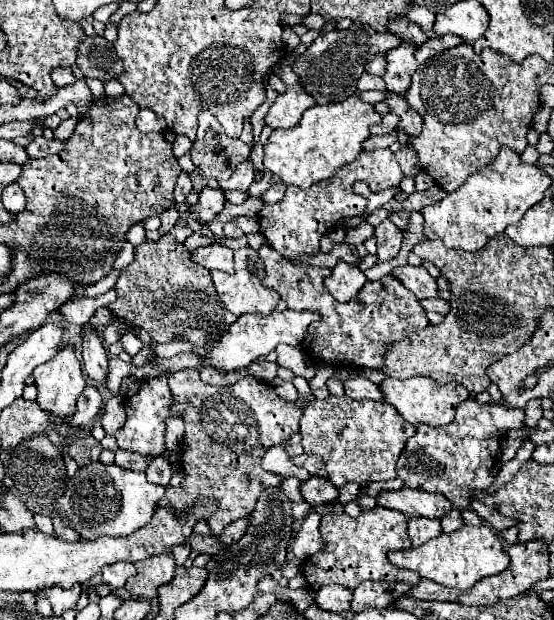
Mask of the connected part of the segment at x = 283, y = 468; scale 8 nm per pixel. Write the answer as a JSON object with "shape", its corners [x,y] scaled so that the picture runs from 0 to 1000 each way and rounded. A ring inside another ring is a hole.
{"shape":[[[500,718],[500,721],[489,721],[475,744],[471,744],[471,753],[478,753],[478,760],[486,763],[500,763],[507,769],[532,769],[540,776],[554,776],[561,766],[554,763],[554,756],[543,756],[543,753],[532,753],[525,744],[522,744],[522,734],[514,731],[511,718]]]}

